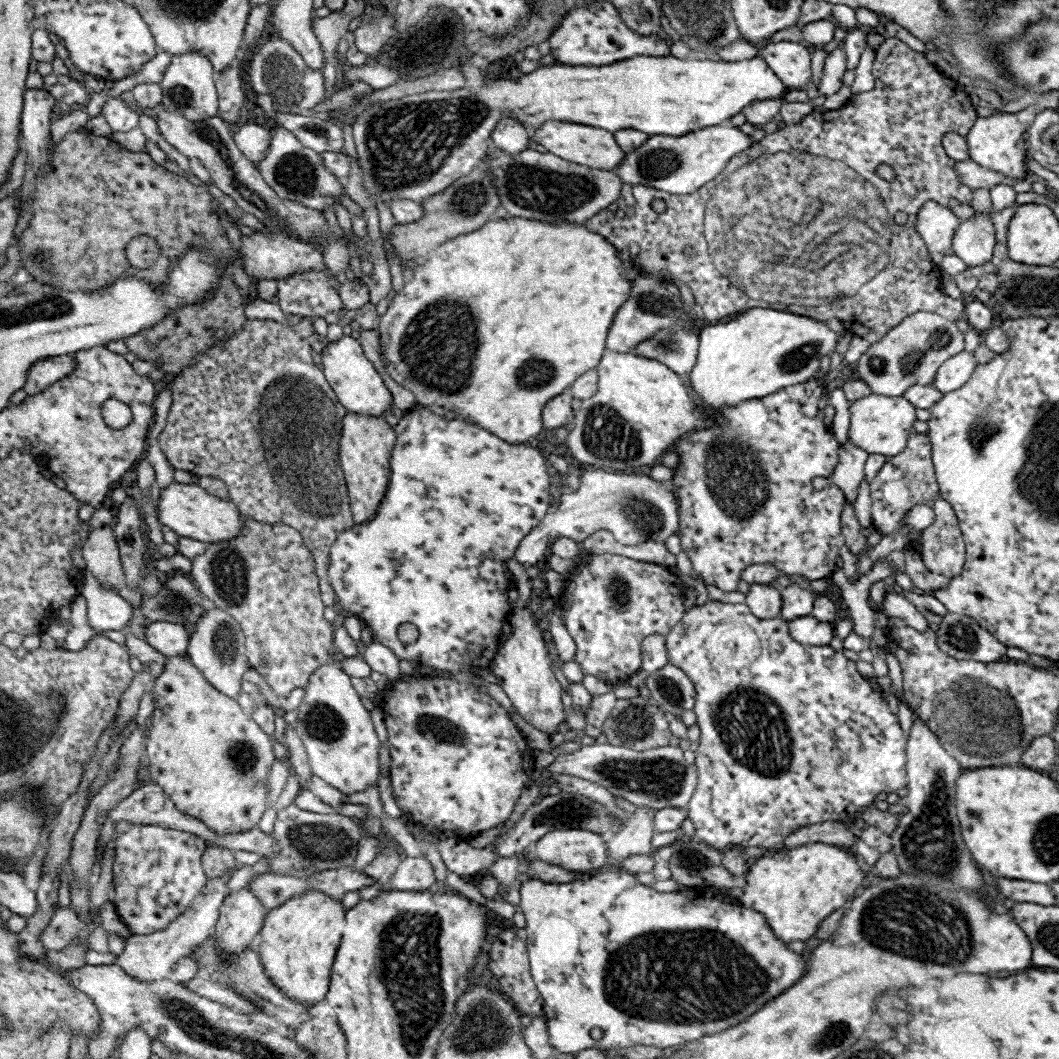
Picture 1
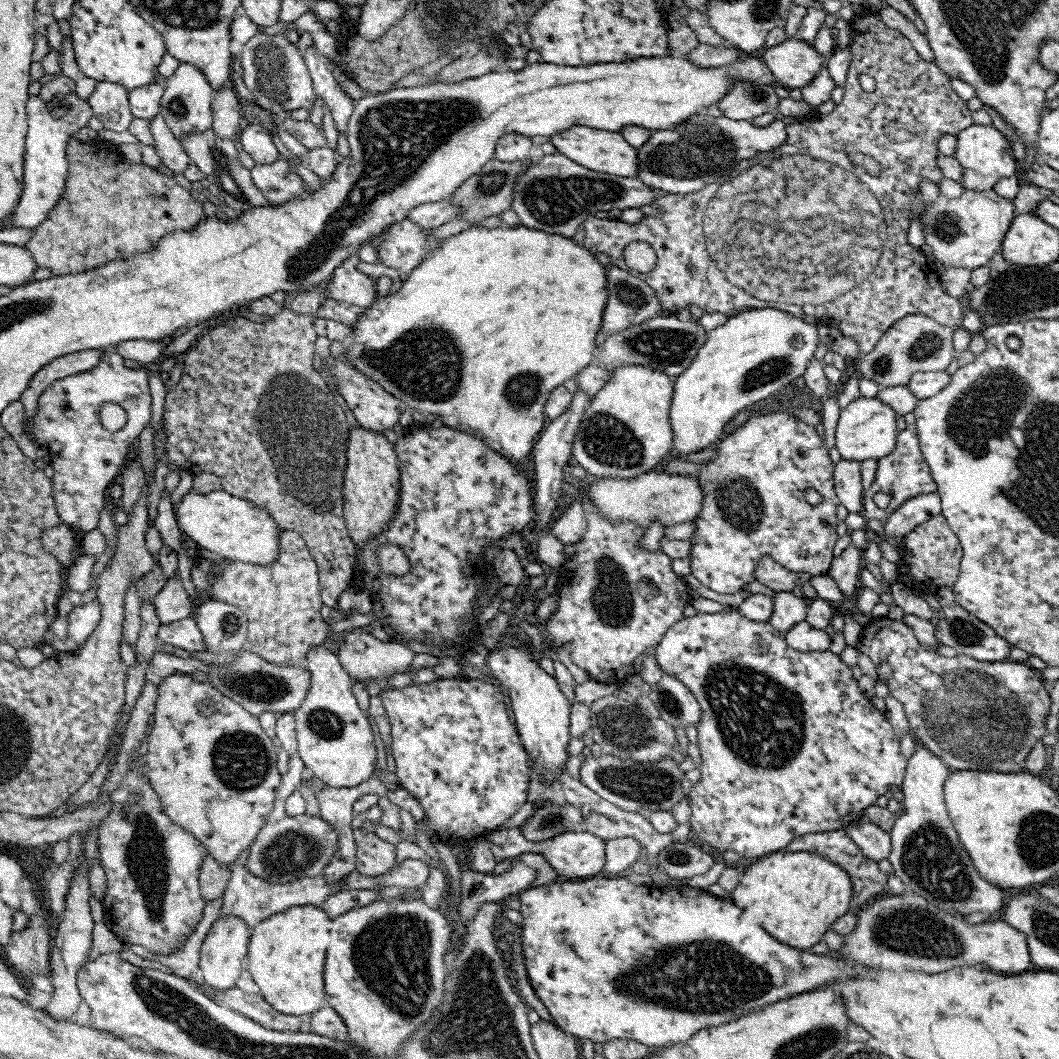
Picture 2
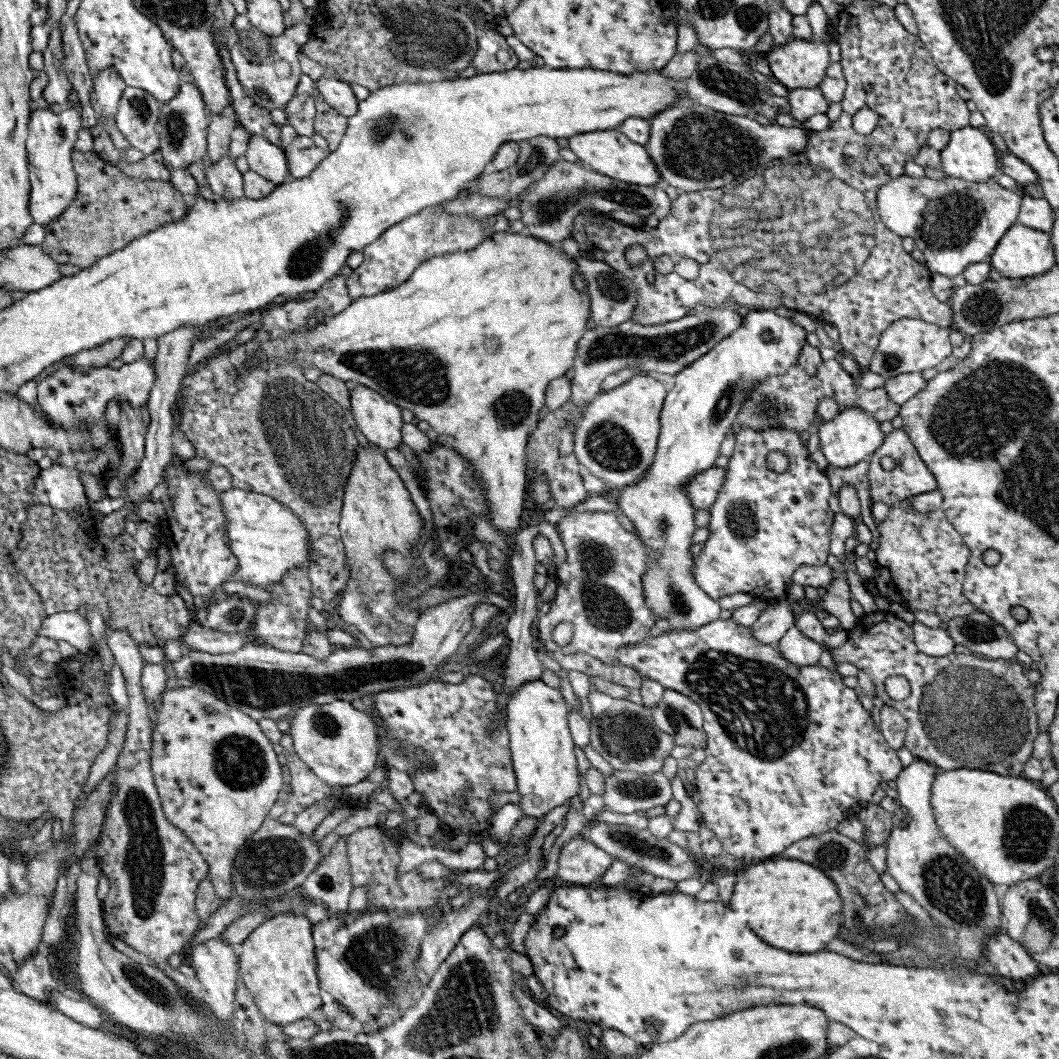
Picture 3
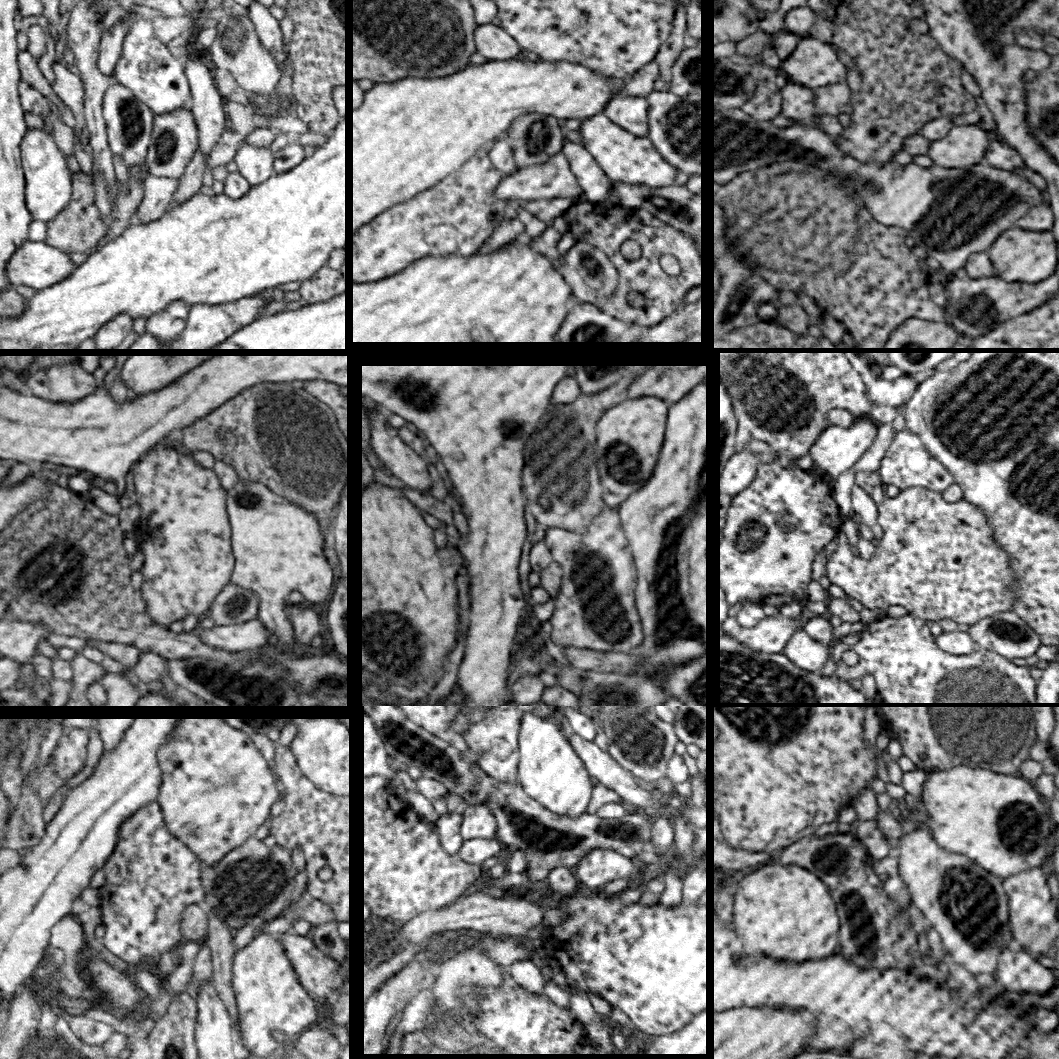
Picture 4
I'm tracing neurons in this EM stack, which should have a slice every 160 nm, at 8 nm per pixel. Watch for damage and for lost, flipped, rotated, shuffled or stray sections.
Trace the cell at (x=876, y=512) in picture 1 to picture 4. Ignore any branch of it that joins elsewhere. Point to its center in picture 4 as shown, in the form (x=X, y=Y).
(x=905, y=463)

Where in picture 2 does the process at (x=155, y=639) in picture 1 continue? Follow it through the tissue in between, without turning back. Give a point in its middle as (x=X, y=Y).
(x=185, y=634)

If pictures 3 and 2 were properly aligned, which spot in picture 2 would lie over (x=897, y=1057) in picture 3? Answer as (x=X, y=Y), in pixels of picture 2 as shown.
(x=897, y=1057)

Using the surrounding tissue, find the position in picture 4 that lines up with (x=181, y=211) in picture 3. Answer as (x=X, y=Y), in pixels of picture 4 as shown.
(x=172, y=206)

